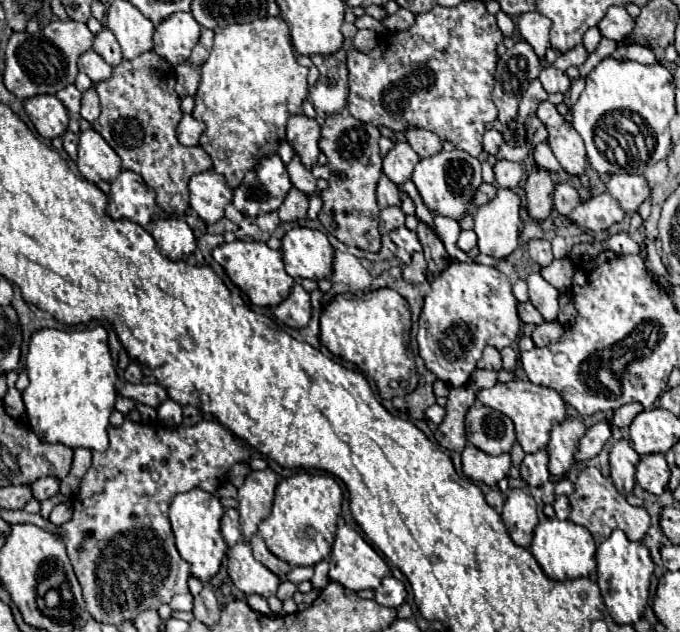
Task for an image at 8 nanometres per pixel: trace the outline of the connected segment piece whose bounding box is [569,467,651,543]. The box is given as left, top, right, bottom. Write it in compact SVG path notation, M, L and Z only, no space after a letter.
M587 467L579 473L579 477L575 481L575 493L569 497L569 503L571 503L569 519L573 523L589 529L589 533L593 535L593 539L597 543L603 543L611 535L613 529L621 529L629 541L643 541L643 537L647 535L649 525L651 525L649 513L643 507L629 505L627 499L617 493L613 483L609 479L605 479L597 467Z

